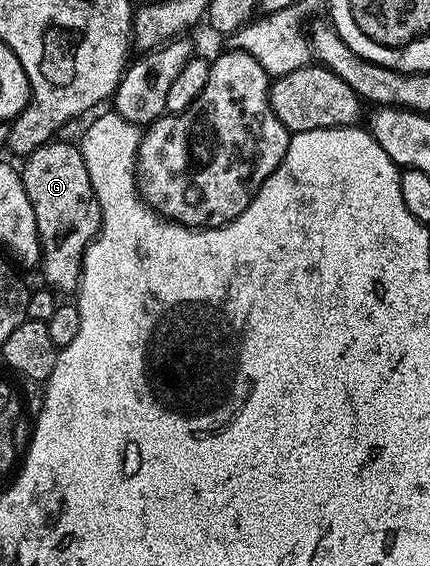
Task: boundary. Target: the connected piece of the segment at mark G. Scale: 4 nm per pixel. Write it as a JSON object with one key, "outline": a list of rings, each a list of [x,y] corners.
{"outline":[[[60,140],[40,145],[24,158],[22,165],[25,166],[20,166],[19,172],[38,224],[41,240],[39,272],[45,276],[44,284],[72,294],[83,276],[81,260],[85,258],[85,248],[101,232],[101,205],[95,199],[91,175],[87,175],[87,163],[83,163],[80,148]]]}

